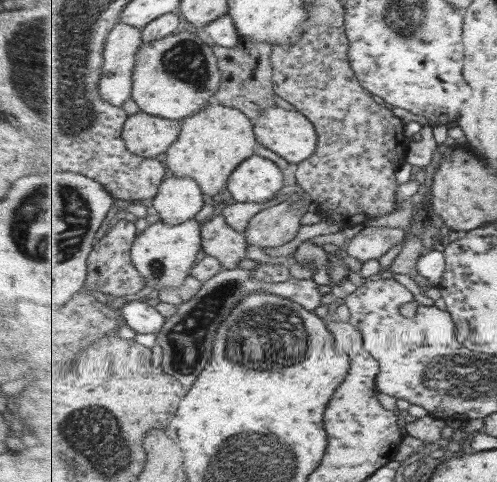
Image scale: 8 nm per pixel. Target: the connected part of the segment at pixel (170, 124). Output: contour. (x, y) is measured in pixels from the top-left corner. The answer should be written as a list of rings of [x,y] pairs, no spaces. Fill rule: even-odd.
[[[147,112],[128,116],[122,132],[128,149],[144,158],[168,152],[180,137],[182,121],[159,118]]]

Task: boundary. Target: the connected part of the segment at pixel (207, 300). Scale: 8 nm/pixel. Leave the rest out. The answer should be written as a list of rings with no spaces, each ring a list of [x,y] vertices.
[[[247,269],[223,270],[213,278],[204,281],[204,286],[198,294],[177,308],[177,312],[168,319],[163,331],[157,336],[159,344],[165,348],[163,352],[164,372],[177,377],[188,390],[212,360],[213,344],[220,327],[231,316],[238,304],[247,299],[248,295],[253,294],[281,296],[301,304],[307,311],[319,308],[322,297],[313,279],[303,280],[292,276],[285,282],[271,283],[256,279]]]

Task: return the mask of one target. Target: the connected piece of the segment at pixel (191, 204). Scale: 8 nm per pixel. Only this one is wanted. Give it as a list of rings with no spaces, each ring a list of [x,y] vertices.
[[[171,176],[161,182],[152,206],[161,220],[171,226],[179,226],[201,212],[205,204],[204,191],[193,178]]]

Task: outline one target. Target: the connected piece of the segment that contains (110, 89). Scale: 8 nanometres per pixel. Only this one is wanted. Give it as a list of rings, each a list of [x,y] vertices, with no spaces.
[[[123,21],[117,23],[108,36],[100,95],[115,108],[122,108],[132,98],[133,72],[143,44],[142,29]]]

